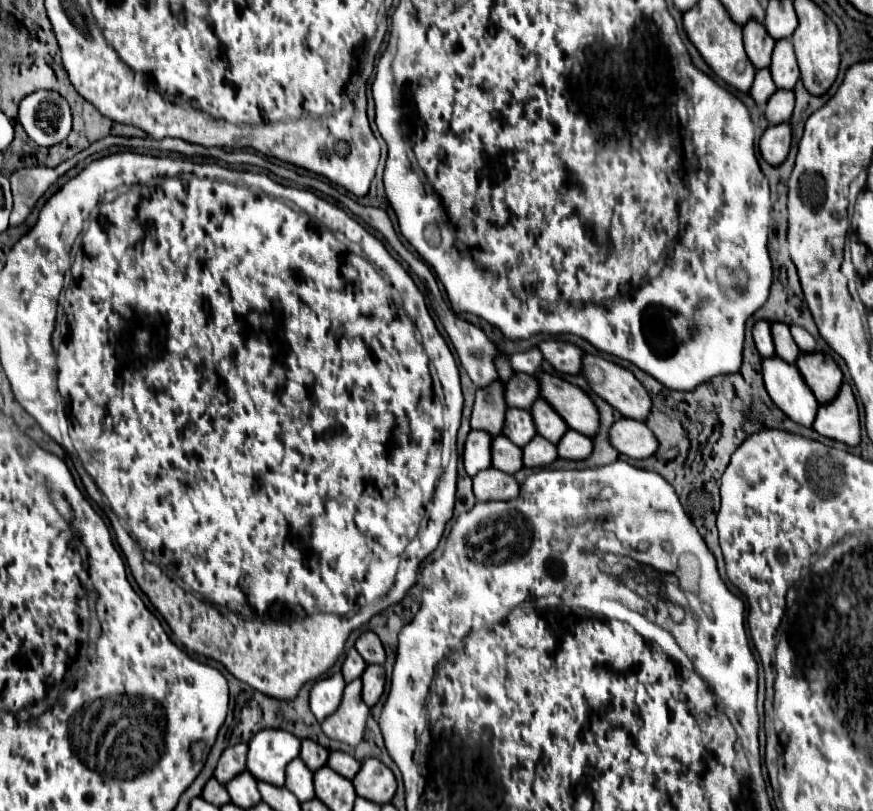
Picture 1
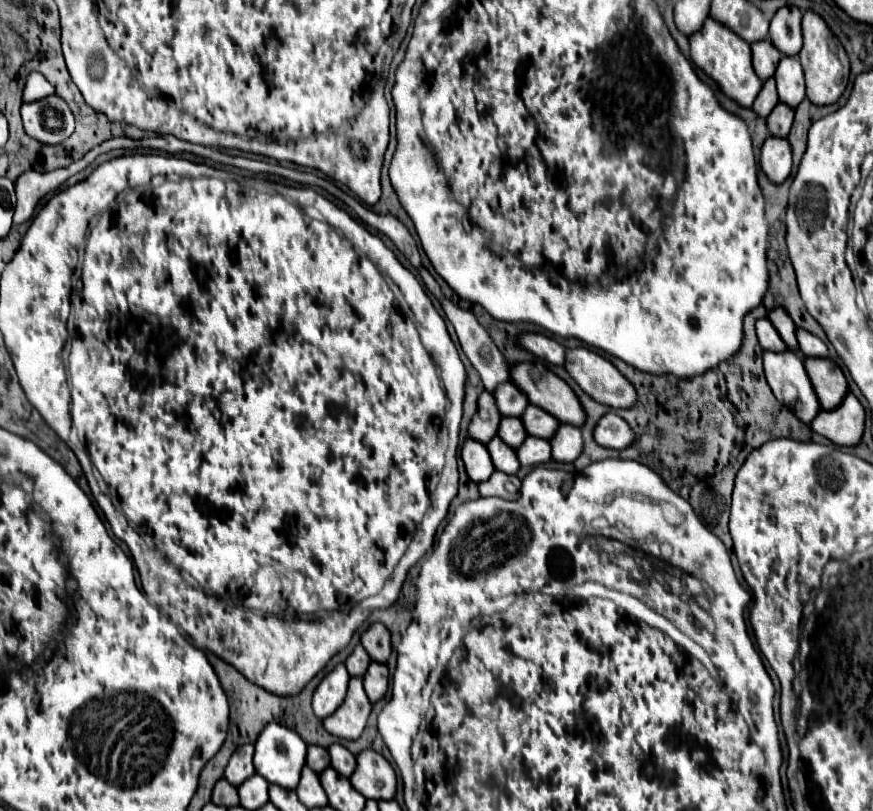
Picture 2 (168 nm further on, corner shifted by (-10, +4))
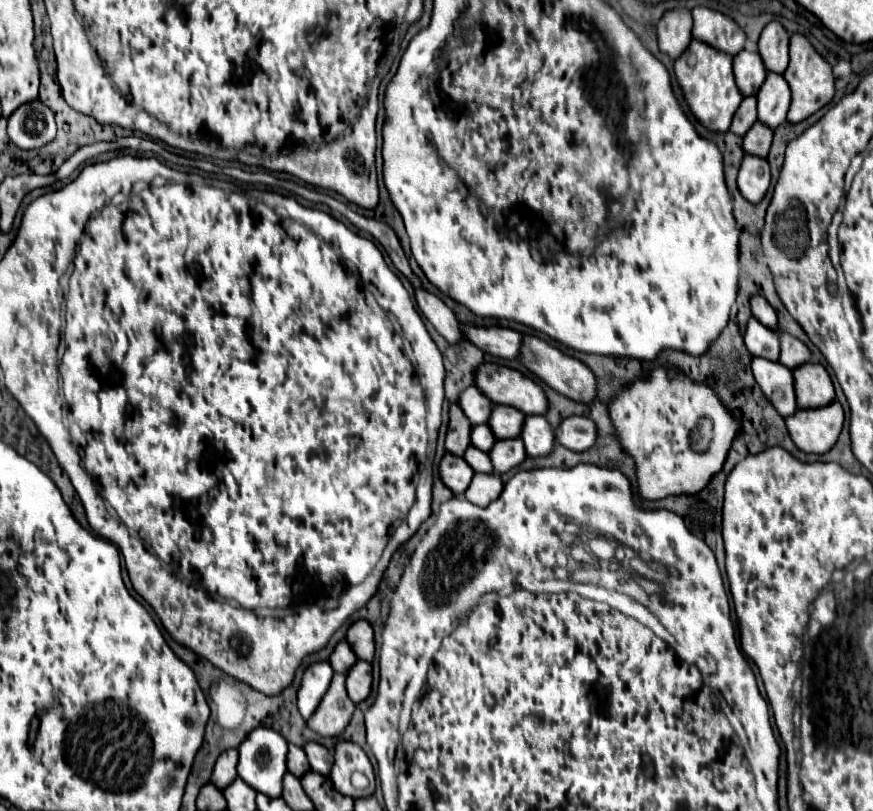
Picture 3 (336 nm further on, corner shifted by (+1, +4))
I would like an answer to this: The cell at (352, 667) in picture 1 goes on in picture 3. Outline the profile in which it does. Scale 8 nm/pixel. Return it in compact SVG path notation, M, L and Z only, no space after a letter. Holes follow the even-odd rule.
M346 640L338 642L334 652L330 654L330 664L334 668L334 672L340 672L340 674L348 674L348 670L356 664L356 654L352 652L352 648L348 646Z

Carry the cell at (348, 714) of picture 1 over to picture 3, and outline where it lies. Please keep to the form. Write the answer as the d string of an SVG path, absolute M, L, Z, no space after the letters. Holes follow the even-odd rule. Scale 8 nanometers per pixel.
M334 674L328 694L324 694L324 700L320 702L312 718L308 718L308 726L320 736L342 734L354 714L354 702L346 694L344 678L344 674Z

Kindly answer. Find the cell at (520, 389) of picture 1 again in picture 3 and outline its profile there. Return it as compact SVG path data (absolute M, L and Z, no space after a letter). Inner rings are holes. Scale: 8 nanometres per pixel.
M468 386L460 394L458 406L462 408L462 412L470 420L470 424L486 424L488 412L492 408L488 398L484 398L484 394L480 394L480 390L476 390L476 386Z

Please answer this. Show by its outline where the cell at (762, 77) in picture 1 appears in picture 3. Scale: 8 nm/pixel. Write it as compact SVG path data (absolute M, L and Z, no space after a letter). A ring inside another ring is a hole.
M748 96L742 100L740 108L736 110L730 132L736 136L744 136L752 128L754 122L756 122L756 98Z

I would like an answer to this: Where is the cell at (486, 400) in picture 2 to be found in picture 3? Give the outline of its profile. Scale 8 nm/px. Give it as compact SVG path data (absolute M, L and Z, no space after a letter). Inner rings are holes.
M456 404L450 406L448 416L450 416L450 420L448 420L444 448L446 448L446 452L450 452L454 456L462 456L464 450L470 446L468 432L472 426L468 426L468 420L464 418L464 414L460 414L460 406L456 406Z

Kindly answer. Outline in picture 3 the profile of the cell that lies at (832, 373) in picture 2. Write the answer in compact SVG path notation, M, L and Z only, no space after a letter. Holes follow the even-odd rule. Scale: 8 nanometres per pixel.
M804 364L794 370L794 390L800 408L820 408L834 400L832 380L822 364Z

